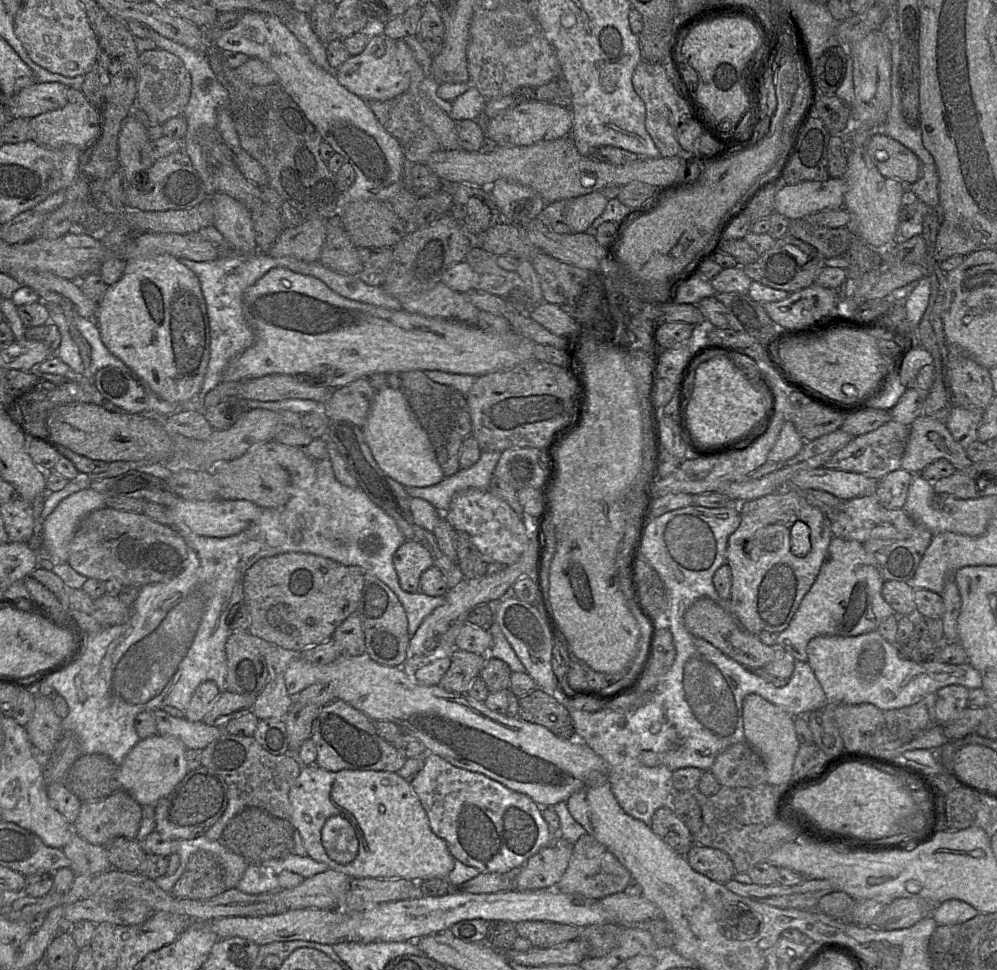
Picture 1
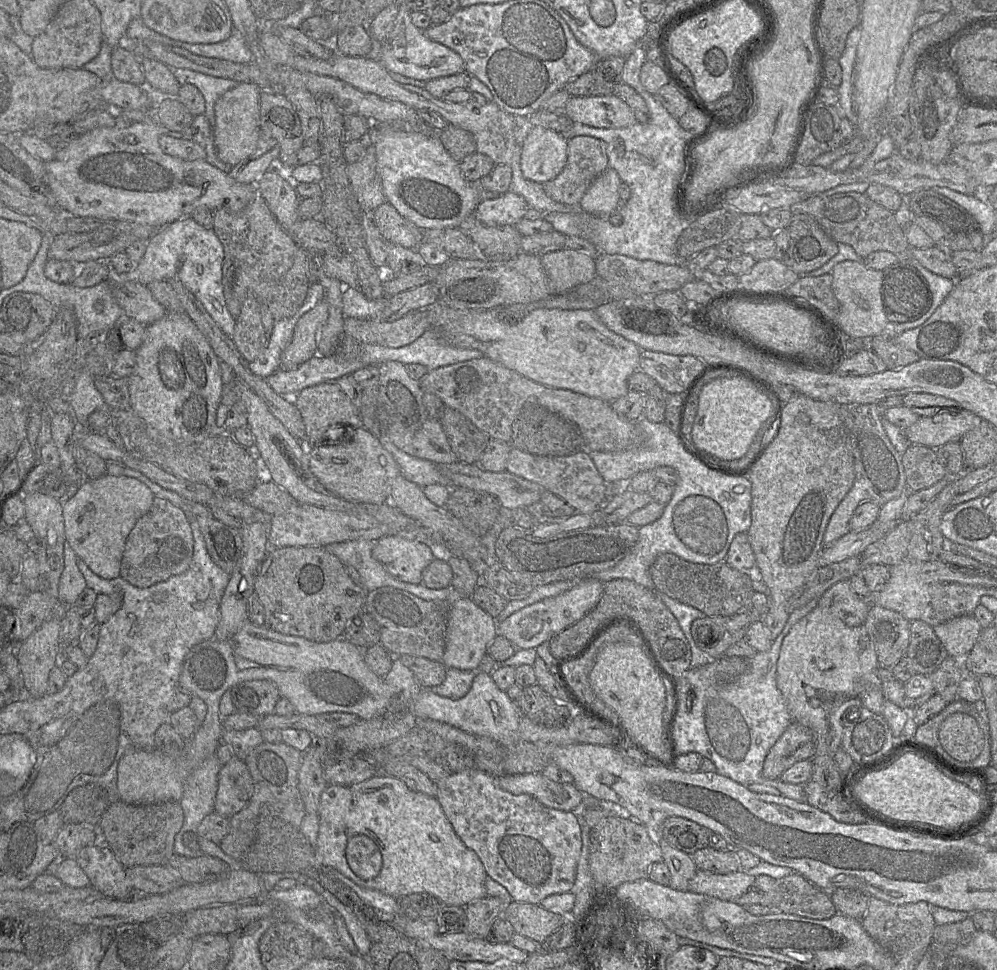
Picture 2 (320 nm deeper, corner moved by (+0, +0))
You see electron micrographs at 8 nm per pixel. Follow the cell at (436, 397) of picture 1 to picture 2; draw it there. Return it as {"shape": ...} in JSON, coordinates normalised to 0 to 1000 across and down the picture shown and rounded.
{"shape":[[[446,419],[440,434],[458,474],[469,478],[479,478],[492,451],[479,442],[465,427],[449,419]]]}

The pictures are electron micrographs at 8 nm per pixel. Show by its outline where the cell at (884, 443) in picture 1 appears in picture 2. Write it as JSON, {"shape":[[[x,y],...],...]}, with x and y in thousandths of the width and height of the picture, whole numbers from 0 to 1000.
{"shape":[[[964,422],[955,427],[922,429],[919,435],[905,442],[905,445],[914,458],[939,463],[950,456],[963,455],[965,449],[984,433],[979,427]]]}

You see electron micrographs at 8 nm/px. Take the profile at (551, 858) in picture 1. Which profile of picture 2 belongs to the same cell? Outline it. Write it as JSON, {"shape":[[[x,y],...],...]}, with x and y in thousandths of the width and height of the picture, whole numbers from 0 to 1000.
{"shape":[[[490,923],[472,929],[466,934],[466,961],[475,966],[487,967],[494,949],[504,944],[508,934],[501,926]]]}

